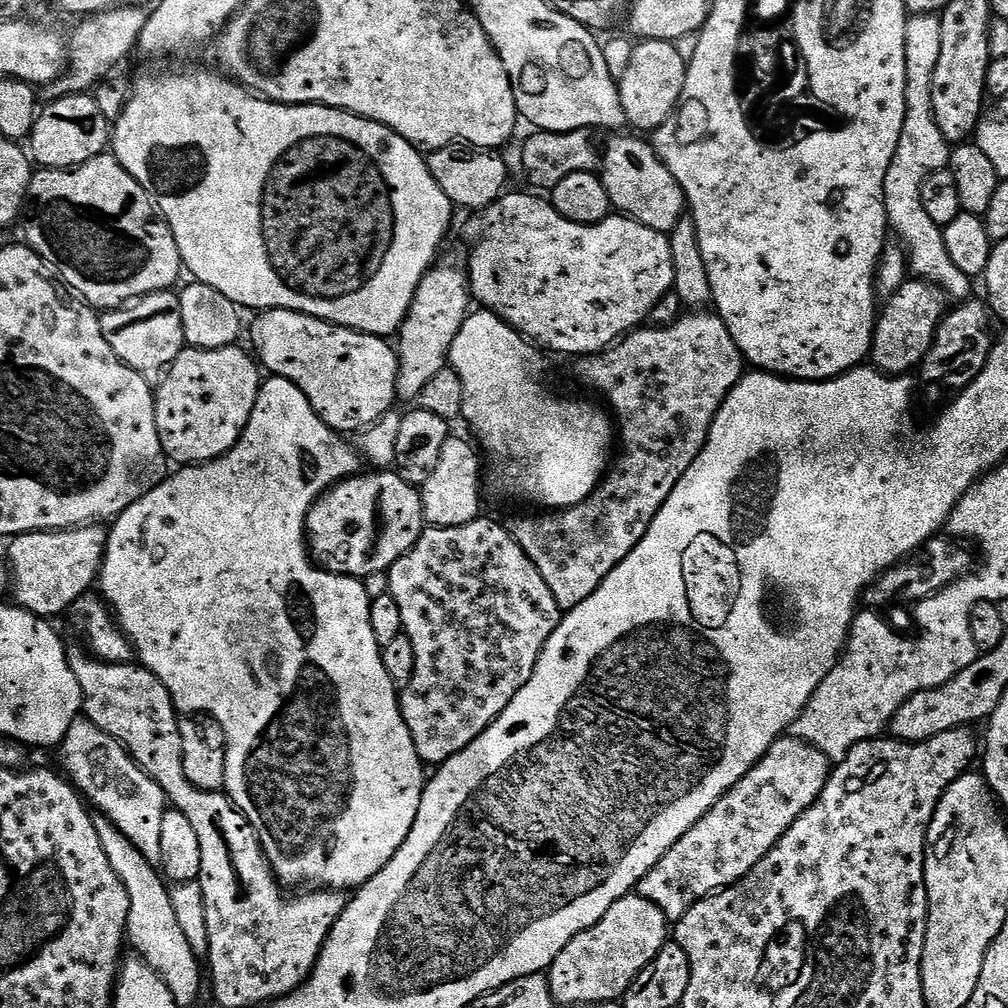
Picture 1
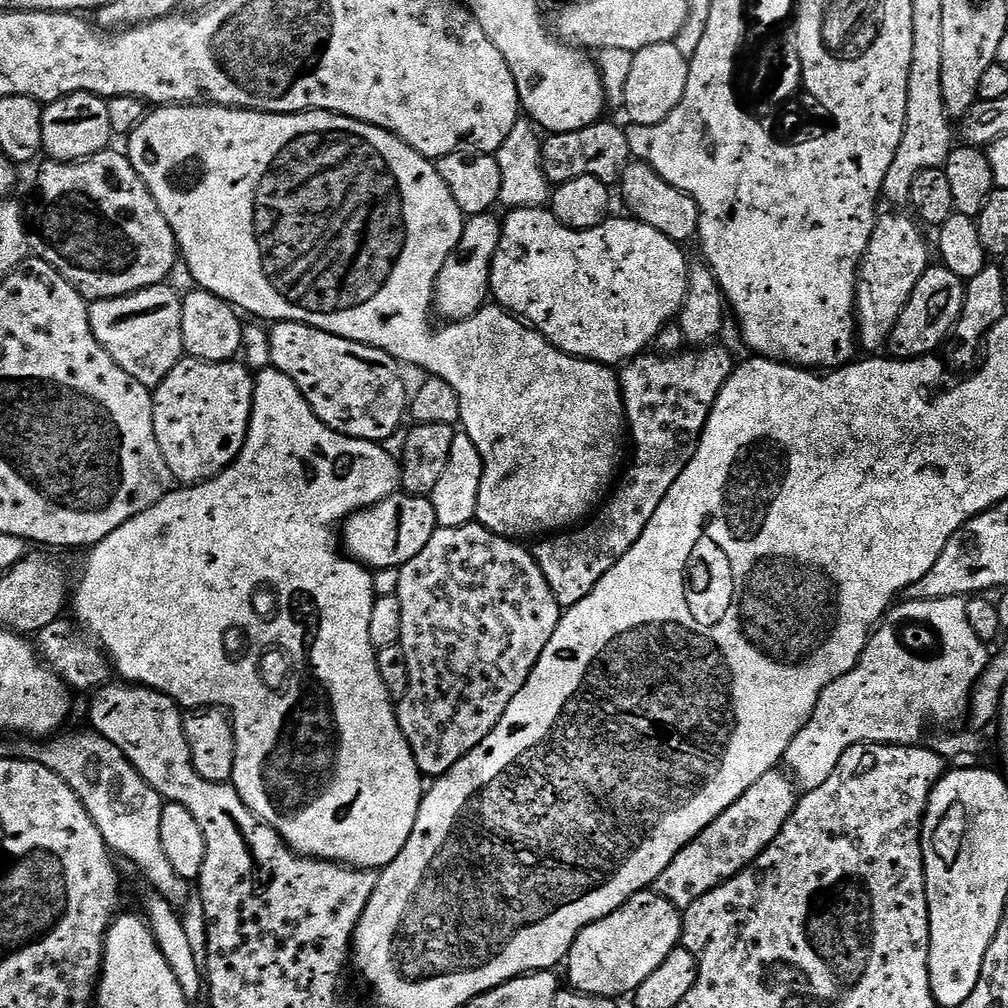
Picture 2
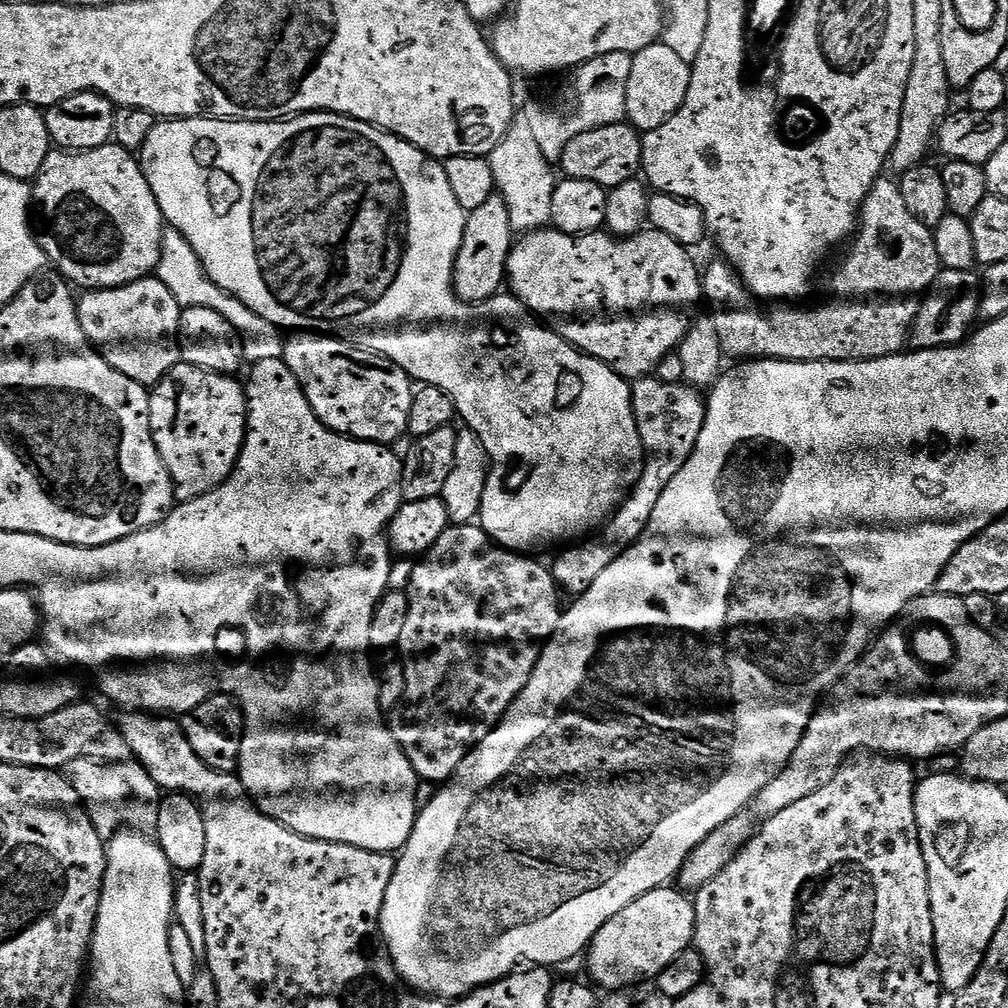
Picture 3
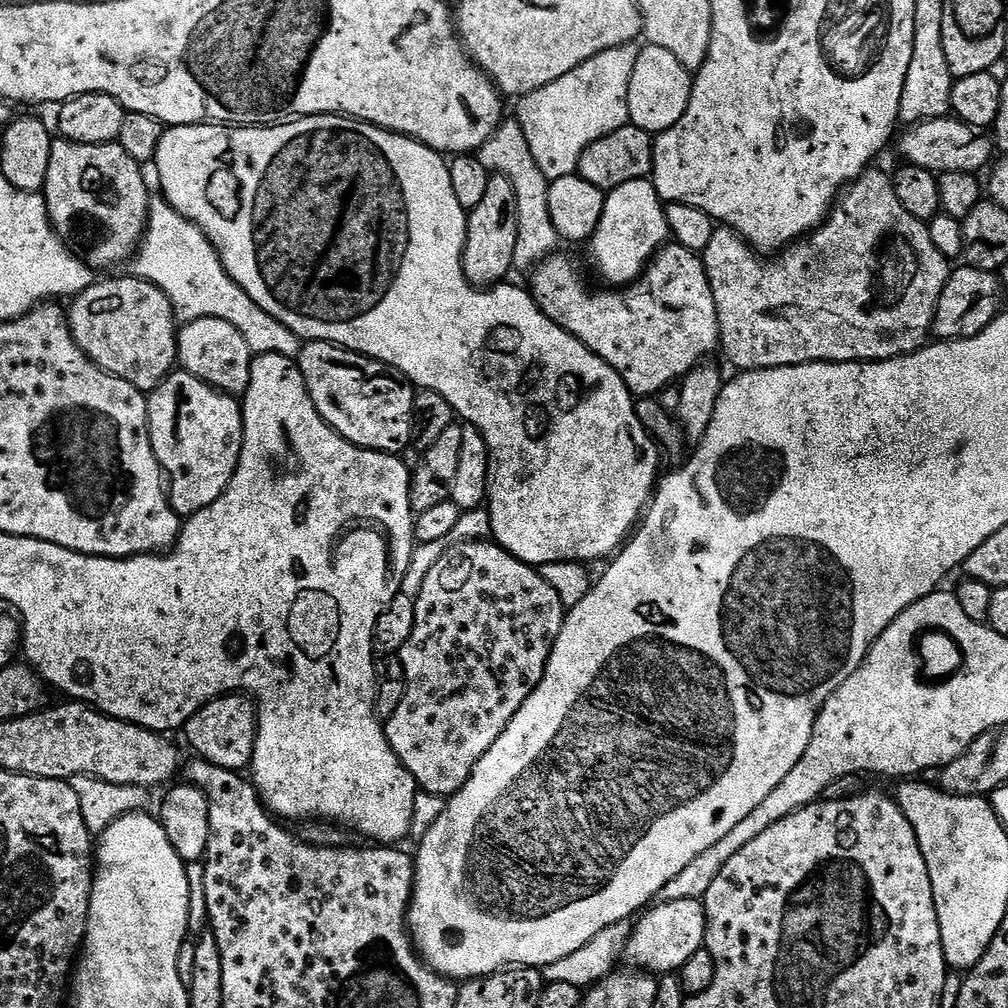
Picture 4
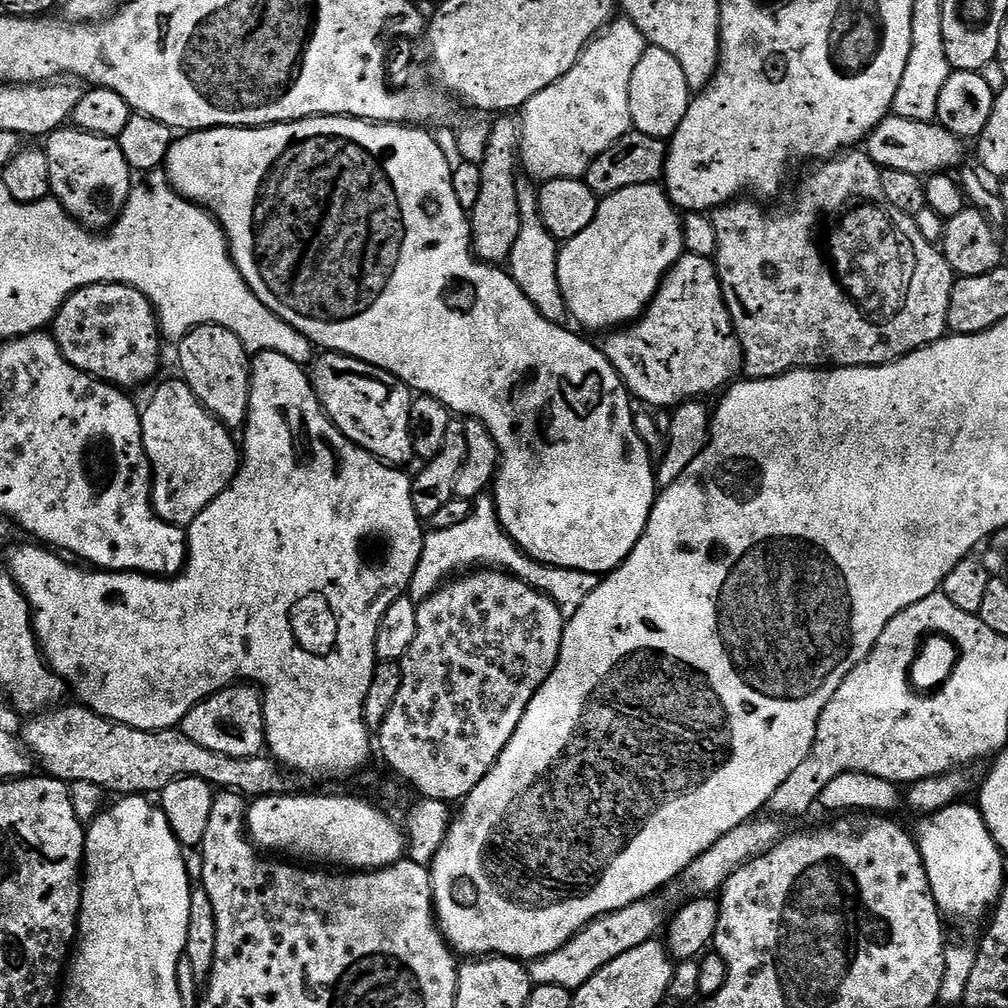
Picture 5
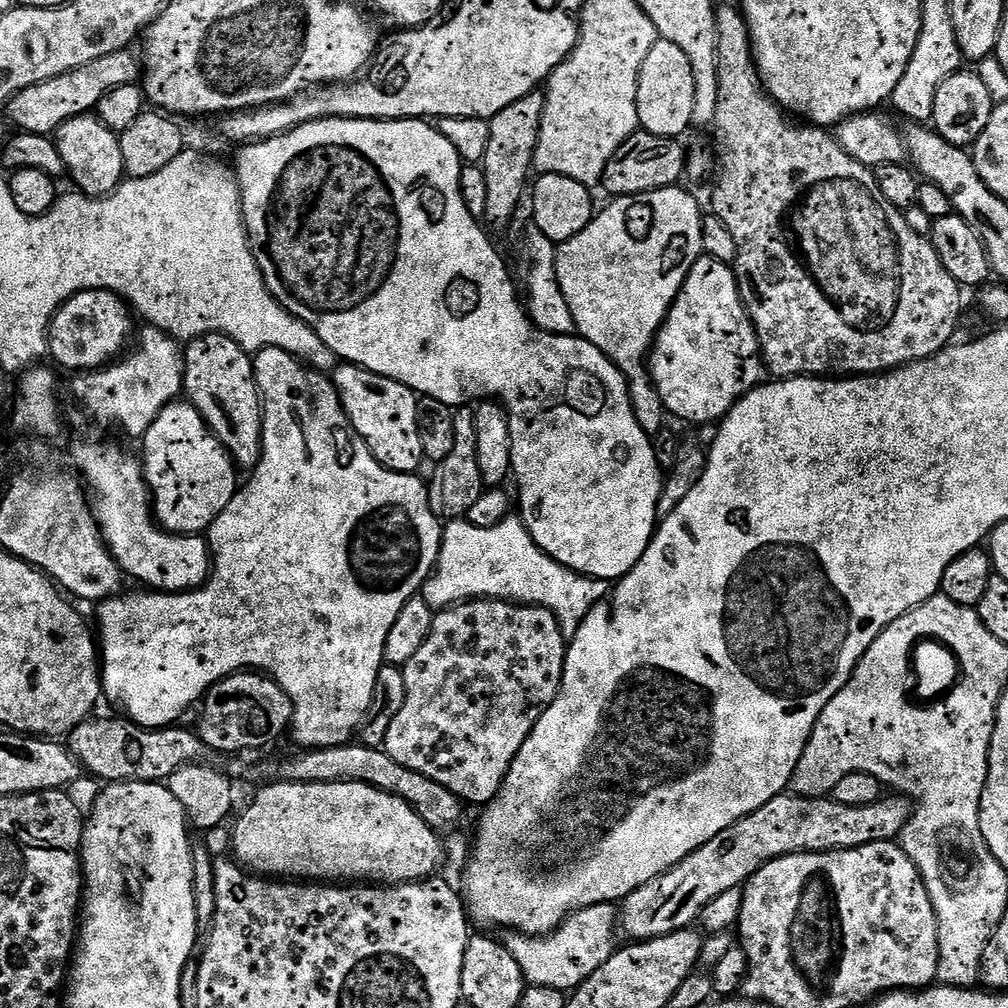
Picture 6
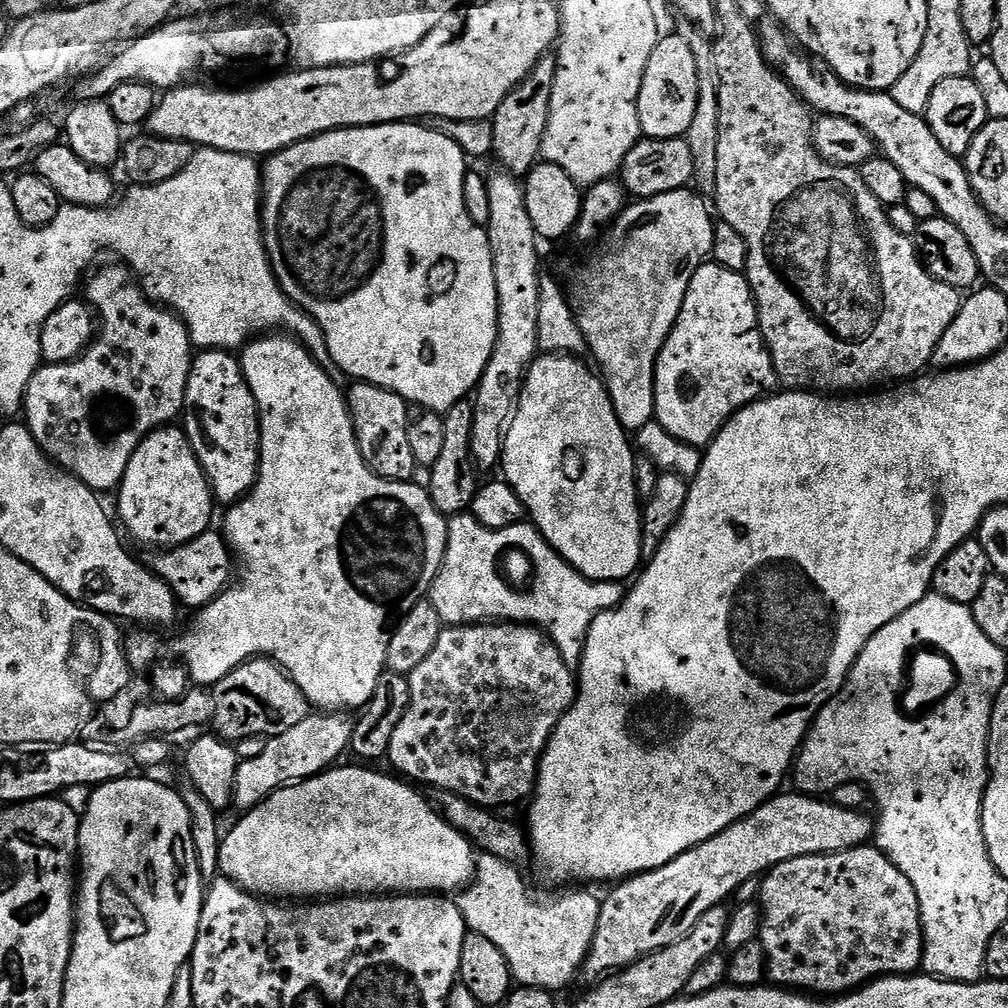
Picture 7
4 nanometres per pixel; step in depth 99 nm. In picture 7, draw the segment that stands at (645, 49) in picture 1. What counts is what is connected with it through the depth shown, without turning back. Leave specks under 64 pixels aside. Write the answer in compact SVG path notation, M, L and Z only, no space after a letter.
M665 35L650 54L646 62L645 76L642 78L641 92L637 98L640 131L650 140L674 140L683 137L694 122L694 110L698 110L700 101L700 87L698 86L698 66L692 53L692 44L684 41L680 36Z

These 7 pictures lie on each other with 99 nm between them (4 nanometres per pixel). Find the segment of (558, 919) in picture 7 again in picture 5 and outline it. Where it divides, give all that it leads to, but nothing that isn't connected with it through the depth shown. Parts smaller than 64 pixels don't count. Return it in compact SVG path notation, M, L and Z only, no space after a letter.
M656 898L639 900L622 910L599 916L593 924L587 924L577 936L566 942L566 946L554 950L554 954L531 961L527 969L532 975L533 985L566 986L575 990L590 982L590 978L594 978L594 974L598 974L606 962L614 962L614 958L626 954L626 950L634 950L634 946L642 946L647 940L653 939L659 928L661 931L666 915L658 901Z

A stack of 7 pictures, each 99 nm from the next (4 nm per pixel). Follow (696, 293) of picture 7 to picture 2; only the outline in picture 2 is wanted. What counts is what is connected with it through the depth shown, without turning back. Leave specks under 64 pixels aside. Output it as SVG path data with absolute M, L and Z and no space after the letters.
M544 206L539 208L514 208L507 215L508 217L506 215L503 217L500 241L498 242L496 256L492 259L492 269L488 282L491 299L505 312L510 312L513 316L519 316L521 320L543 334L554 347L562 350L566 355L577 356L583 360L593 360L594 363L605 366L623 366L629 360L634 359L635 356L647 353L651 349L648 347L655 342L656 335L663 330L664 323L667 320L675 321L679 317L680 307L686 296L690 260L689 257L684 257L684 252L680 249L683 247L677 241L666 238L666 234L662 234L662 230L654 230L654 226L646 226L635 218L627 218L628 220L609 218L590 230L574 230L562 226L562 222L558 222L558 218L554 218L552 211Z

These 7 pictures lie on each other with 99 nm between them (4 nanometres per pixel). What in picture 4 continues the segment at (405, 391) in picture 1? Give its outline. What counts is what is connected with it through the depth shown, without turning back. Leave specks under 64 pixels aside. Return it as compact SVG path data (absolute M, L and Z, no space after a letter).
M489 175L486 195L478 206L468 212L468 237L464 243L464 273L468 281L476 288L487 290L509 279L508 272L513 271L514 245L518 242L518 198L514 198L514 186L505 176Z

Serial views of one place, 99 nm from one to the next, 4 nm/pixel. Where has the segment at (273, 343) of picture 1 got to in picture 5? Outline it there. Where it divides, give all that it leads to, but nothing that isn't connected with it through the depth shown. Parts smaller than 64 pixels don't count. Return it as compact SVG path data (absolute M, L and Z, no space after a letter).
M329 351L315 357L310 375L324 411L346 439L393 466L405 466L416 455L412 441L414 393L397 376L353 356Z

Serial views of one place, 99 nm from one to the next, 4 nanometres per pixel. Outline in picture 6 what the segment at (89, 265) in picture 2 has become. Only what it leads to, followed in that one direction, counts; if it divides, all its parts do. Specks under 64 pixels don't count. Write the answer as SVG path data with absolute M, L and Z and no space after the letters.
M95 114L70 118L54 134L56 149L58 154L62 154L62 162L66 169L67 179L72 179L77 189L83 192L85 196L111 196L116 187L125 179L124 163L122 162L122 146L120 137L117 133L111 132L100 117Z

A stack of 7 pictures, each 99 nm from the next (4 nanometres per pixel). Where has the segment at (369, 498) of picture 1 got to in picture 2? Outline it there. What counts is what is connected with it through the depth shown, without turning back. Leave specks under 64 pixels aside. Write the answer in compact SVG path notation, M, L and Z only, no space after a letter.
M397 494L349 516L342 528L342 540L348 543L347 555L369 569L400 569L426 547L437 527L434 506L429 497Z

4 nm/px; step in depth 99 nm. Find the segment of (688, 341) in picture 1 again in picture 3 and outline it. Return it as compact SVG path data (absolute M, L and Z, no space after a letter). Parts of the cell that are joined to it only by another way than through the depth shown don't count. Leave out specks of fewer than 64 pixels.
M655 375L646 376L632 384L632 409L644 447L644 469L638 482L598 534L565 547L561 551L565 552L550 564L557 589L565 593L568 591L569 597L575 598L590 590L590 586L594 586L594 582L598 582L598 577L606 571L606 566L636 543L650 522L650 514L654 514L654 506L658 506L658 498L662 498L662 490L666 490L666 486L670 486L670 478L686 466L698 442L698 434L702 434L705 397L683 382L671 384L668 380L656 379Z

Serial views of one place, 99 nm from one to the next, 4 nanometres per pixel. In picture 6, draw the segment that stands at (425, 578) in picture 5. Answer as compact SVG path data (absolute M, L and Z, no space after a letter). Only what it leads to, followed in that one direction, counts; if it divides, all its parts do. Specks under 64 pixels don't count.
M456 518L448 523L452 524L445 523L442 528L440 556L436 560L436 567L431 569L422 585L422 599L434 610L451 608L453 604L463 604L466 600L485 598L511 600L513 604L535 604L537 608L549 608L558 618L565 637L570 638L587 618L590 609L609 595L609 581L581 576L544 553L535 544L523 519L509 518L493 528L479 528L464 518Z

